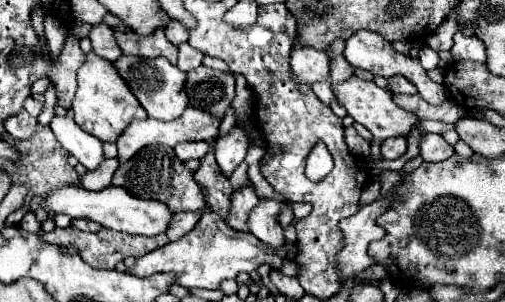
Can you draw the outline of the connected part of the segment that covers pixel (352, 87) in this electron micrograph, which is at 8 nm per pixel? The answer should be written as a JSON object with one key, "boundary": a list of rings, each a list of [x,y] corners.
{"boundary":[[[351,76],[349,80],[345,82],[333,82],[331,80],[331,90],[337,98],[337,102],[347,110],[347,114],[363,124],[375,138],[375,142],[383,142],[387,138],[393,138],[393,136],[407,136],[411,132],[411,128],[419,122],[419,118],[403,108],[399,108],[395,102],[393,102],[393,94],[375,86],[375,82],[367,82],[359,76]]]}

